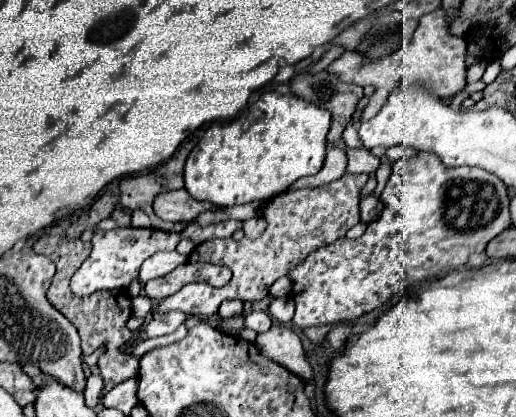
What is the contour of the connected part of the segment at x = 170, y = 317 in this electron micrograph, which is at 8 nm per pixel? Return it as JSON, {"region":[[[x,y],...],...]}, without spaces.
{"region":[[[165,312],[165,314],[153,316],[151,322],[143,326],[143,330],[147,332],[147,336],[165,336],[175,332],[185,320],[187,316],[183,312]]]}

